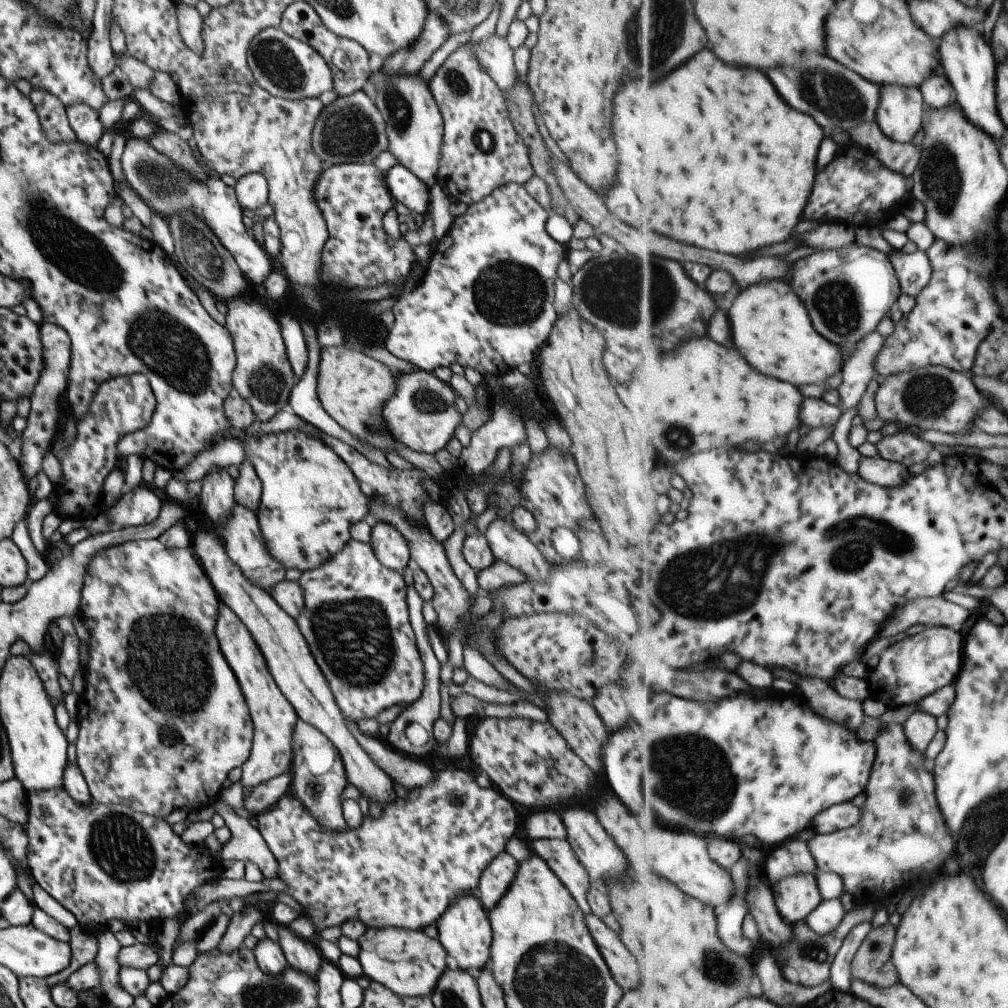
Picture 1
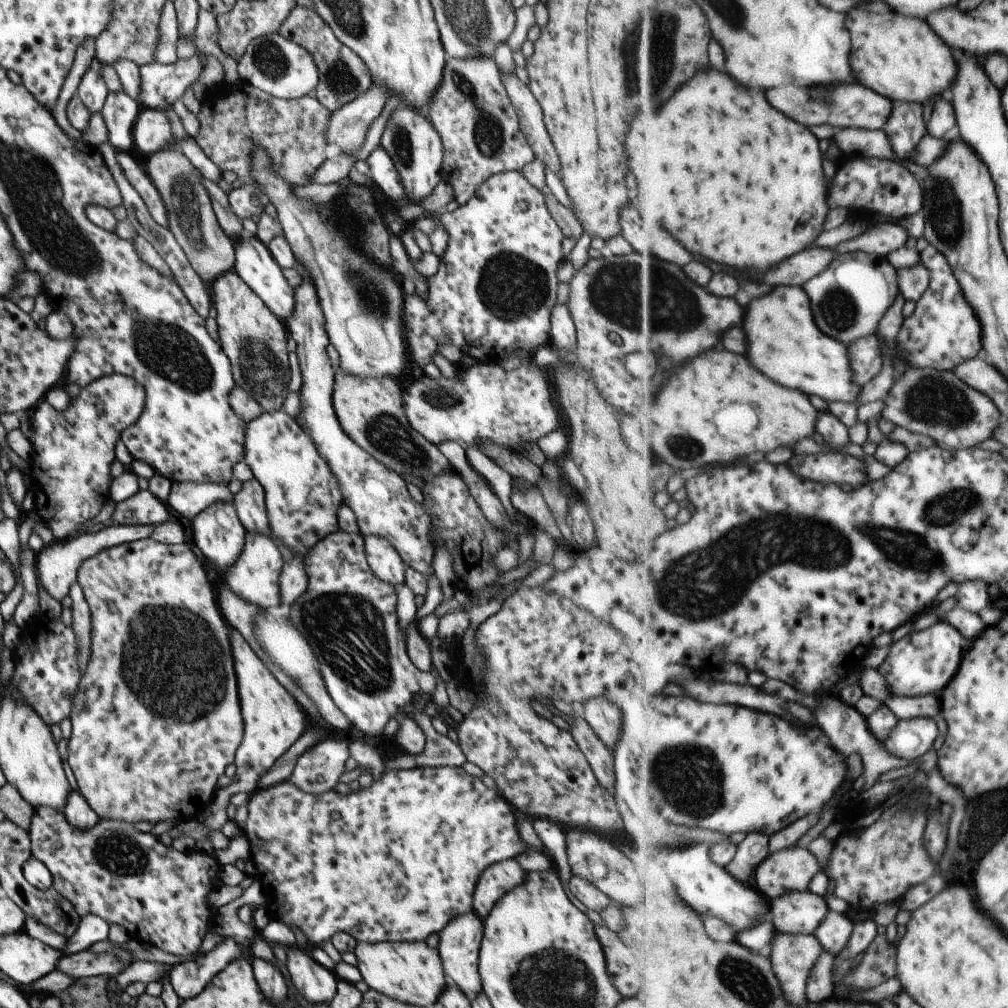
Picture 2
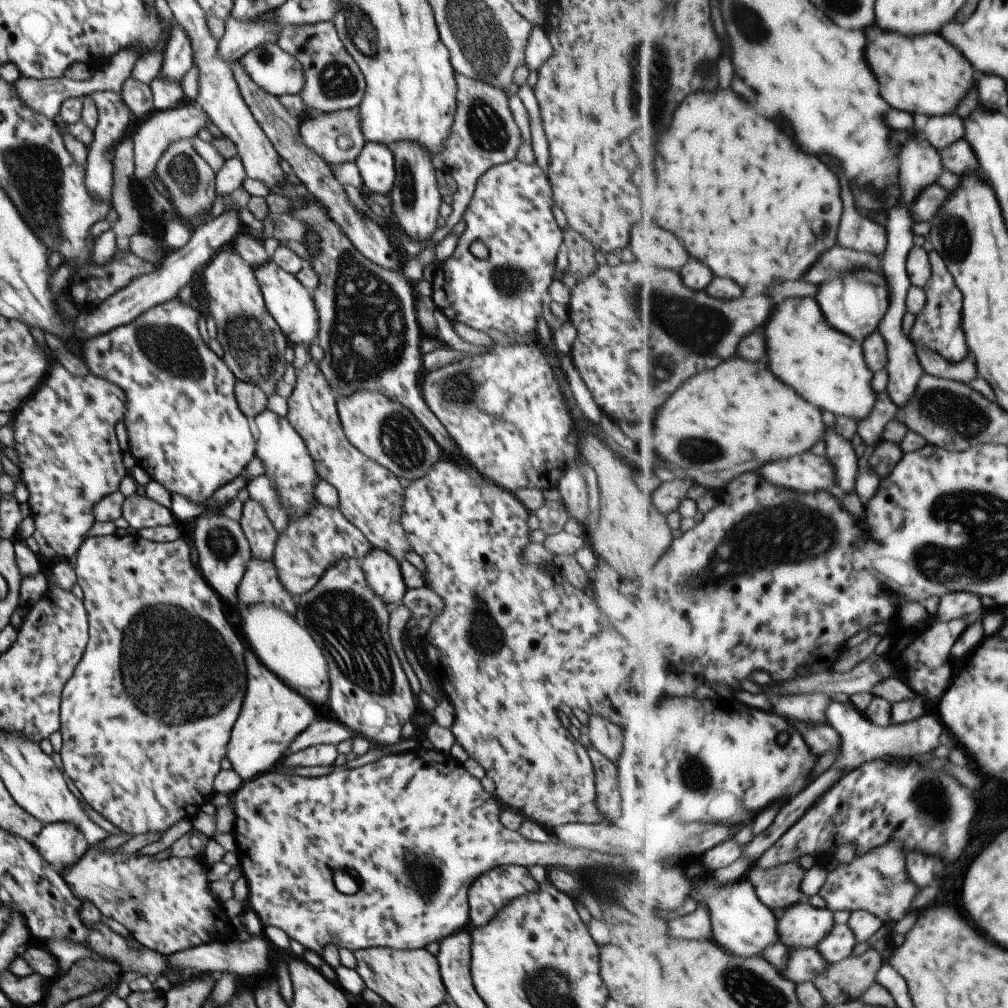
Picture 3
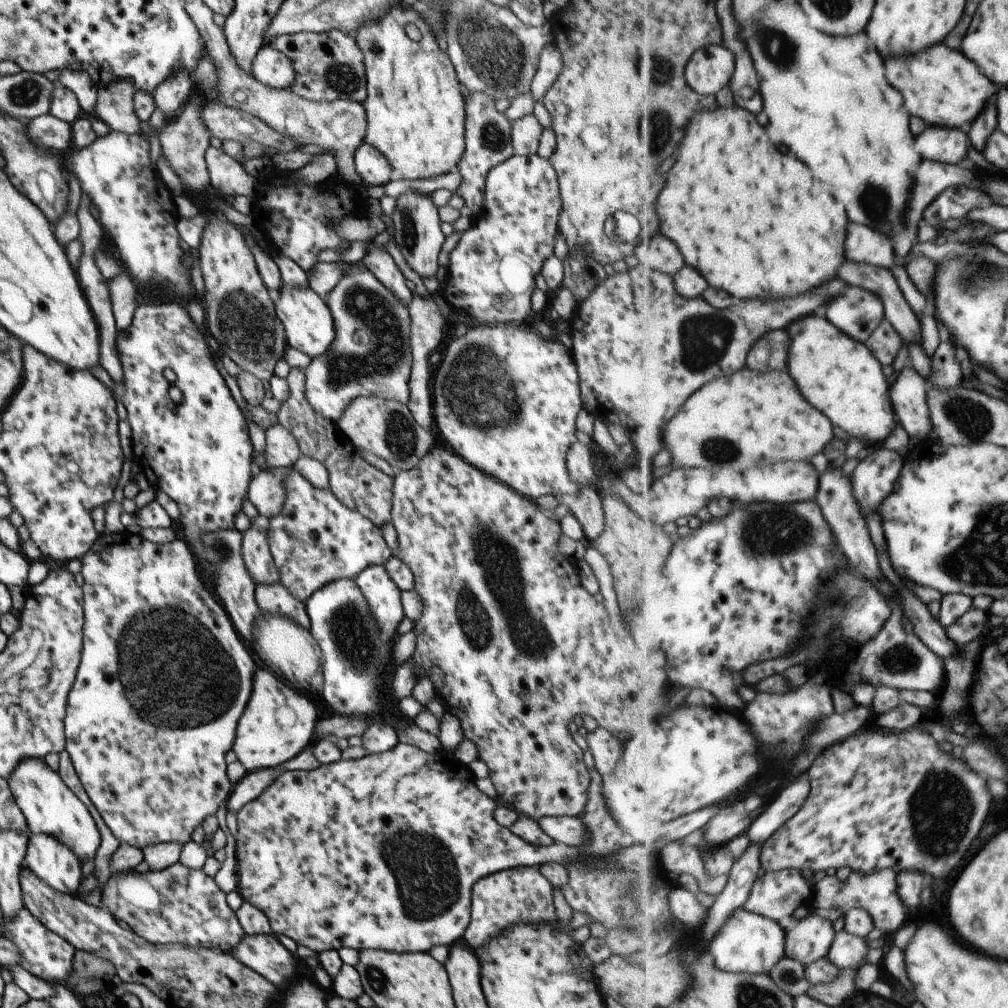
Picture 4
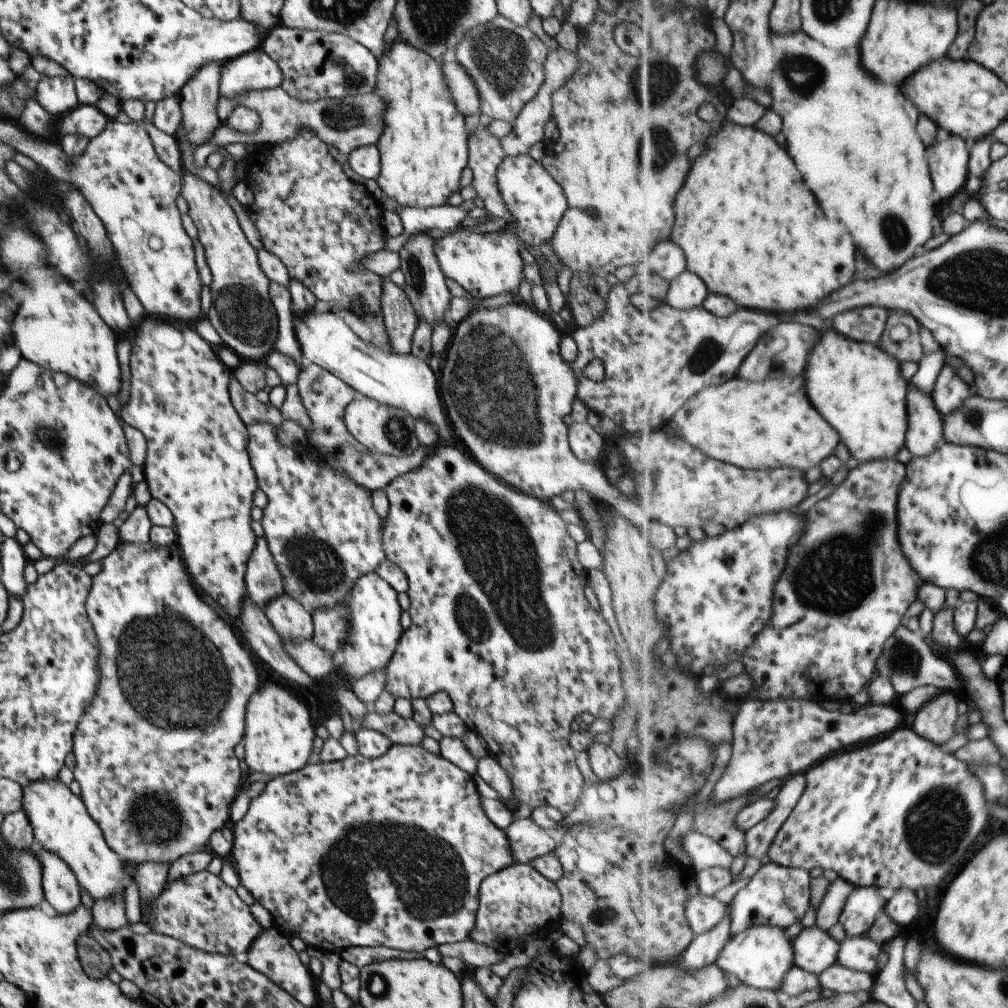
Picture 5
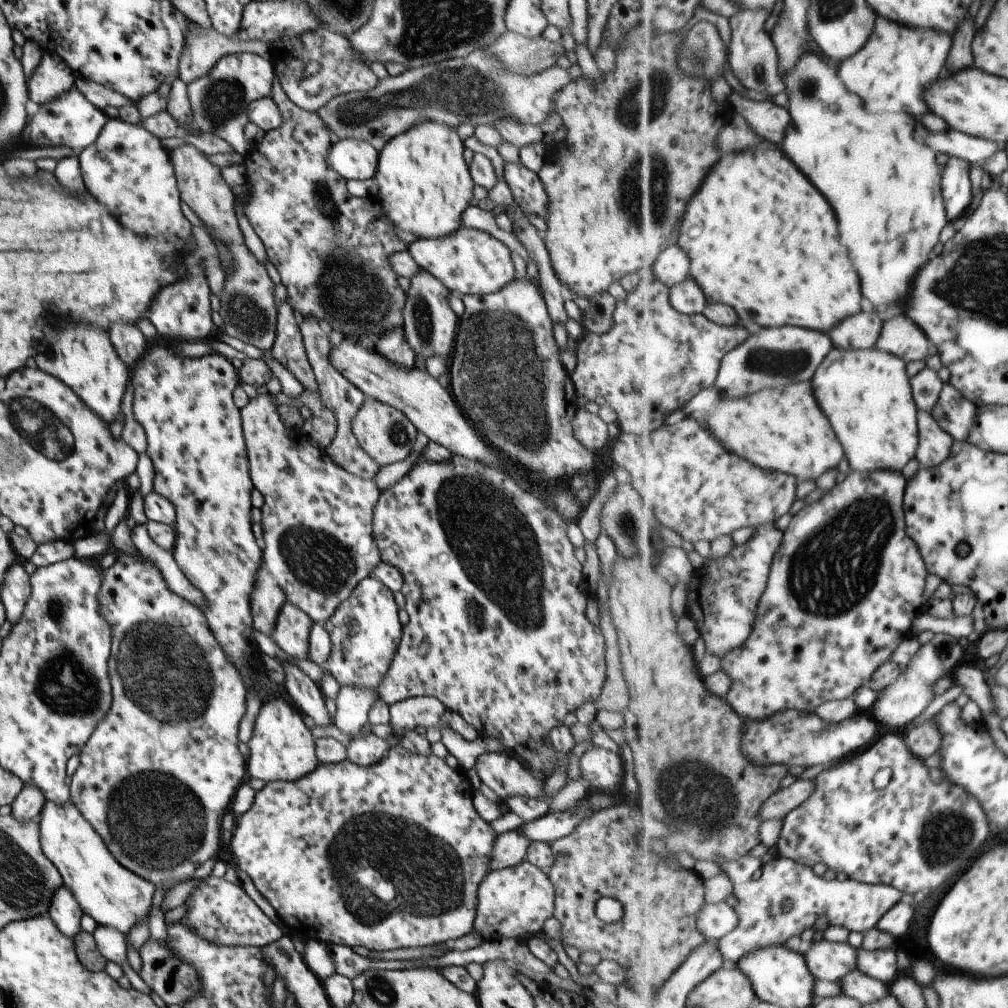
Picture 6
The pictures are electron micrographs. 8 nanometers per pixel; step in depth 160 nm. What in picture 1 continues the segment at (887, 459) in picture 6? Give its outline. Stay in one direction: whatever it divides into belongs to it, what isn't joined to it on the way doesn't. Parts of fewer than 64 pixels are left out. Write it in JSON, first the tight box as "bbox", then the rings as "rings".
{"bbox":[729,280,845,386],"rings":[[[765,280],[745,288],[729,310],[729,318],[737,350],[767,376],[777,376],[799,386],[823,384],[843,370],[845,350],[813,328],[805,304],[785,280]]]}

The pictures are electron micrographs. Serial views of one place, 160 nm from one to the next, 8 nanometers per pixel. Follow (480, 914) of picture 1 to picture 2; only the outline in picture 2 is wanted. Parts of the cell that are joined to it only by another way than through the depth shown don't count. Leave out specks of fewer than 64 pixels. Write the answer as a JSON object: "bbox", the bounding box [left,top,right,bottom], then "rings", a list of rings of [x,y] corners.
{"bbox":[437,910,484,998],"rings":[[[470,910],[465,916],[453,917],[449,924],[438,932],[437,952],[444,970],[446,986],[459,987],[467,997],[471,998],[482,990],[481,979],[478,973],[478,952],[480,942],[484,938],[484,926],[478,916]]]}

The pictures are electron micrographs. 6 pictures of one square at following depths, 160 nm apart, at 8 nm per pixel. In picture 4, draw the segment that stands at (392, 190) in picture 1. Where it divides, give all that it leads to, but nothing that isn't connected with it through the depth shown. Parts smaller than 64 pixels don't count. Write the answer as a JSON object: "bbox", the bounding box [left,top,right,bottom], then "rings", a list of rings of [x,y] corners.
{"bbox":[353,143,393,187],"rings":[[[361,143],[353,153],[354,171],[364,186],[383,187],[393,178],[388,160],[376,149]]]}

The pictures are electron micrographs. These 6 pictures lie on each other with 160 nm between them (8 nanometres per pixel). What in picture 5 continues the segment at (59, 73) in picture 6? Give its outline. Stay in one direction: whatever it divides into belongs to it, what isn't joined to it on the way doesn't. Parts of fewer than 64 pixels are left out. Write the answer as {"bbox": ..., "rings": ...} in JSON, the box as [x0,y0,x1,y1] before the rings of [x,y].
{"bbox":[34,78,78,118],"rings":[[[42,78],[35,86],[34,99],[53,118],[59,118],[78,105],[73,78]]]}

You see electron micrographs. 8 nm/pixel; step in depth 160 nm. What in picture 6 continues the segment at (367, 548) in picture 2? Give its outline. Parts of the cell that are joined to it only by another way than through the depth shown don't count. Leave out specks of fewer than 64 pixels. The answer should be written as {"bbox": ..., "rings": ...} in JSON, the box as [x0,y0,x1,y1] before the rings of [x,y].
{"bbox":[324,575,402,691],"rings":[[[370,575],[353,588],[349,597],[337,606],[325,622],[324,630],[331,644],[325,668],[340,687],[355,686],[375,691],[379,686],[401,639],[402,626],[399,624],[397,610],[392,593]]]}

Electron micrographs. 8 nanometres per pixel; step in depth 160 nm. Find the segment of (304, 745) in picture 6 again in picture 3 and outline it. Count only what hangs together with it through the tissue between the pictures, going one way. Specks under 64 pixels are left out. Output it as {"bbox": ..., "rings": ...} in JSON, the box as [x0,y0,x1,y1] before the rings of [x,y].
{"bbox":[226,648,318,782],"rings":[[[249,648],[244,649],[243,660],[246,668],[245,690],[226,746],[226,757],[231,764],[231,770],[235,771],[243,782],[247,782],[277,768],[288,744],[318,717],[318,713],[316,707],[283,684],[261,664]]]}

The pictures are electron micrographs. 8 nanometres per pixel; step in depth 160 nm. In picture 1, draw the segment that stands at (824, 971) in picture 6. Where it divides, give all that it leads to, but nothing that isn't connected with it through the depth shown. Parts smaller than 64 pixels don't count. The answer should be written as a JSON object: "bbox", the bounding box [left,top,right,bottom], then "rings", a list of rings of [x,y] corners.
{"bbox":[770,874,825,925],"rings":[[[796,874],[770,885],[778,912],[790,925],[807,920],[825,899],[820,891],[817,874]]]}

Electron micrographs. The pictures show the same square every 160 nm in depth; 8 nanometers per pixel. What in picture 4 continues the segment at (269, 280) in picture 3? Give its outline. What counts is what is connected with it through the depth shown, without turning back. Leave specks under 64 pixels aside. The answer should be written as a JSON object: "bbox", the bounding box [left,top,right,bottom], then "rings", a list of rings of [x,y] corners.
{"bbox":[272,282,334,359],"rings":[[[282,282],[272,298],[273,308],[276,317],[281,321],[287,346],[304,352],[312,359],[320,355],[331,344],[334,328],[329,309],[319,295],[308,286],[293,288]]]}

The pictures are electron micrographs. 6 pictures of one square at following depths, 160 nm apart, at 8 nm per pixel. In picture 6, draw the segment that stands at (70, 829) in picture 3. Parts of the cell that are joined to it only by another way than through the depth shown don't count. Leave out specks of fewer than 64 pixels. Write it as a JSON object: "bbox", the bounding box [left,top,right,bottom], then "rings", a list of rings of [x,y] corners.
{"bbox":[47,885,82,938],"rings":[[[61,885],[53,892],[47,915],[53,926],[57,928],[57,932],[61,932],[61,936],[73,938],[77,932],[80,932],[82,912],[73,894],[65,886]]]}

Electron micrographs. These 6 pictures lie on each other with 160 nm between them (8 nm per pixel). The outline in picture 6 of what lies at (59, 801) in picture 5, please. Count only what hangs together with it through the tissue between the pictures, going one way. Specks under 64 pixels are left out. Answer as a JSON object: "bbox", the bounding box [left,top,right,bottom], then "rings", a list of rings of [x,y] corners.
{"bbox":[37,801,155,934],"rings":[[[46,801],[37,821],[42,854],[53,864],[62,885],[73,894],[82,914],[91,916],[96,925],[115,928],[122,934],[147,918],[155,886],[113,859],[99,834],[83,820],[71,801],[65,804]]]}

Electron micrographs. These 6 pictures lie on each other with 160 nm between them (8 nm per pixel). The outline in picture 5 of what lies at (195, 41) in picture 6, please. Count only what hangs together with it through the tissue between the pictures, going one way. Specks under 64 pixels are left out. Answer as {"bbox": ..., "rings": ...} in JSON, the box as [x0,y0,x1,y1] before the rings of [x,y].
{"bbox":[177,61,221,151],"rings":[[[213,61],[200,68],[180,88],[177,94],[181,111],[180,124],[184,131],[184,140],[190,143],[190,148],[195,151],[199,145],[205,143],[212,134],[220,129],[221,123],[216,115],[216,102],[218,101],[218,80],[221,64]]]}

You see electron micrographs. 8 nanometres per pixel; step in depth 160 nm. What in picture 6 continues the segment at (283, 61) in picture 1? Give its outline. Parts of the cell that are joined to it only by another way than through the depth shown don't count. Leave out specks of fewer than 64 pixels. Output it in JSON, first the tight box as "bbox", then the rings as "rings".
{"bbox":[185,53,274,156],"rings":[[[252,53],[225,54],[219,58],[215,66],[205,72],[205,76],[199,76],[197,80],[185,84],[195,128],[225,140],[234,152],[244,156],[252,147],[243,134],[244,127],[249,122],[247,108],[255,100],[269,97],[273,72],[274,68],[268,60]]]}

